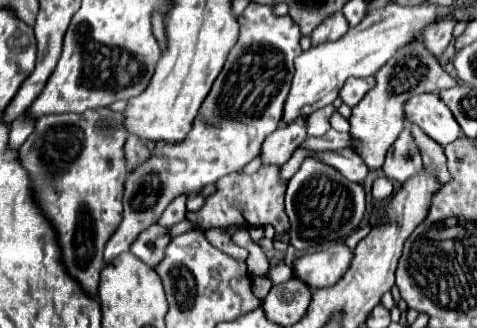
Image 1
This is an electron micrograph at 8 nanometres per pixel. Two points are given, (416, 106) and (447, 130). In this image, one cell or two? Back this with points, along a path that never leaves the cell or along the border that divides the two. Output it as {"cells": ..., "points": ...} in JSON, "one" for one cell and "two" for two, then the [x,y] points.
{"cells":"one","points":[[444,127]]}

